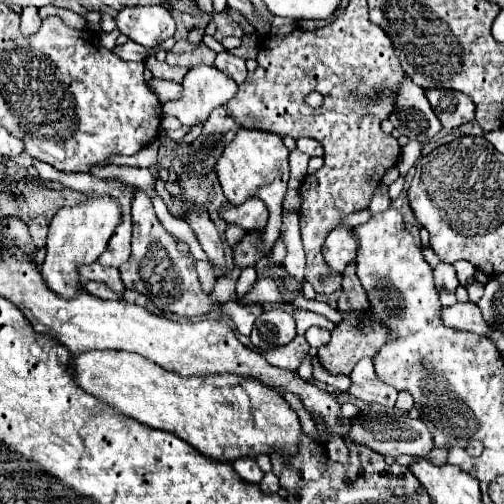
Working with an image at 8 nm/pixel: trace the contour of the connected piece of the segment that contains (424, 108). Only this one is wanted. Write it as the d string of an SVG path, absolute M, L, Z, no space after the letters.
M409 77L401 81L395 113L391 113L389 121L401 135L419 143L433 139L443 129L425 97L425 91L417 87Z

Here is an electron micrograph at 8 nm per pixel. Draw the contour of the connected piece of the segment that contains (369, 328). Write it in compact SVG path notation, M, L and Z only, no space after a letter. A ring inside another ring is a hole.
M353 313L343 315L343 321L331 335L331 341L317 351L319 363L329 373L349 375L361 357L373 357L375 351L381 349L387 337L387 329L383 329L377 321L371 321L371 313L367 313L369 321L359 321Z

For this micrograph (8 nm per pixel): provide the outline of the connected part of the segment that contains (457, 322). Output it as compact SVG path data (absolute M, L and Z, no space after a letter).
M471 301L455 303L451 307L443 307L441 317L443 317L443 323L451 329L471 331L471 333L477 333L477 335L483 335L483 337L493 333L491 325L485 323L485 319L481 315L481 309Z

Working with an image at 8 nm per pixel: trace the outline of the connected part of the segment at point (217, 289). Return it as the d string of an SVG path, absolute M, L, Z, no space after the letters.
M234 267L227 277L217 279L211 292L214 302L225 303L236 299L236 282L240 276L241 269Z

